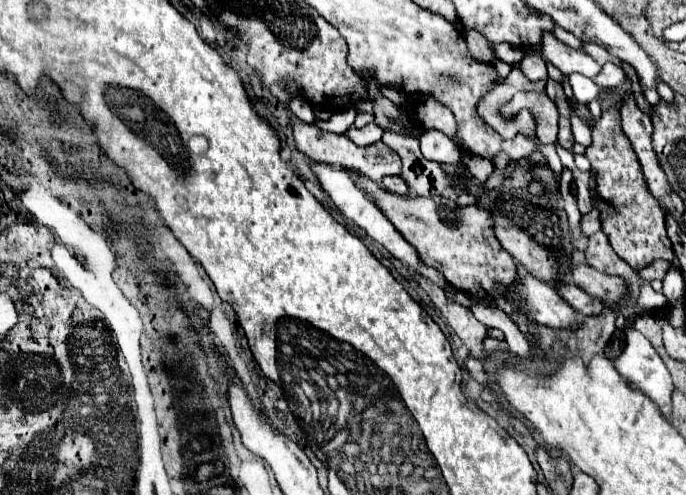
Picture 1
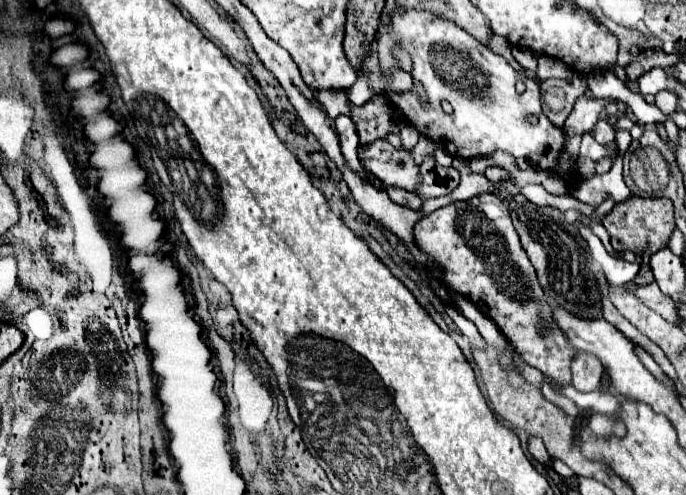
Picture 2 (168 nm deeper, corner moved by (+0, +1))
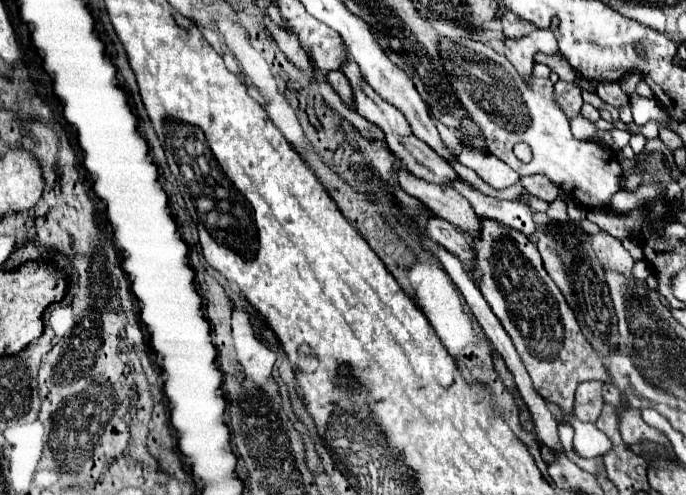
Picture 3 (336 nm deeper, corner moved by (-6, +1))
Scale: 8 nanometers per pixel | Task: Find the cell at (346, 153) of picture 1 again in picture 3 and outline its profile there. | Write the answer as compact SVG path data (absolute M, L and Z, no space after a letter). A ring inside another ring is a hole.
M407 170L399 172L399 186L407 194L419 198L427 208L439 214L439 218L451 222L461 232L479 234L479 216L457 190L451 190L451 186L425 182Z

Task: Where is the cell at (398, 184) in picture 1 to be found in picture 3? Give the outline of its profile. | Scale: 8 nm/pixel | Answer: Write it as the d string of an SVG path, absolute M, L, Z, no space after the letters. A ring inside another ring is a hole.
M433 216L427 222L427 236L445 250L449 250L451 254L455 254L463 262L465 270L471 272L471 262L475 262L475 254L471 254L471 246L467 246L465 234L461 234L455 226L445 222L443 218Z

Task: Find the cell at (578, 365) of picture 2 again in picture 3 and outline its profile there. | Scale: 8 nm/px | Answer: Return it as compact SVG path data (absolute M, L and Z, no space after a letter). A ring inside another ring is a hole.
M591 380L591 382L581 382L577 386L575 392L575 408L573 414L581 420L581 422L595 422L601 414L603 408L603 396L601 396L601 388L605 384Z

